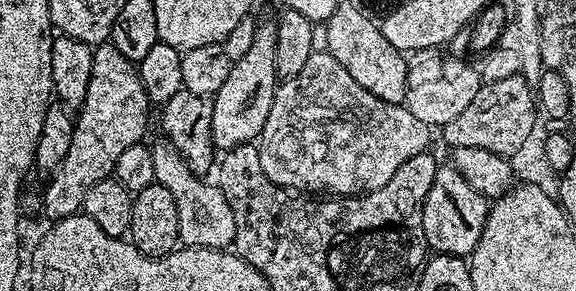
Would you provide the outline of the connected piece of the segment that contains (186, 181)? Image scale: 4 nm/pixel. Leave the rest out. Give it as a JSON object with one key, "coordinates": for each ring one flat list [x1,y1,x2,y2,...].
{"coordinates":[[164,139,158,141,158,145,152,146,156,184,167,187,177,204,180,244,195,249,228,250,235,242,235,215,231,211,231,203,227,203,220,187,213,183,208,185,205,179,194,173,173,145]]}

